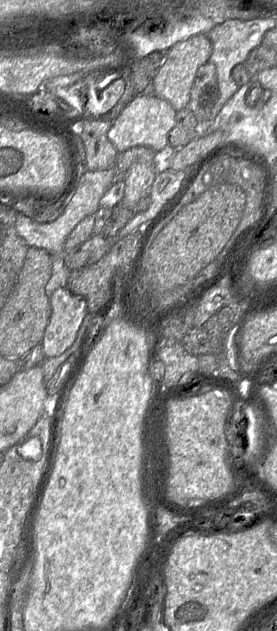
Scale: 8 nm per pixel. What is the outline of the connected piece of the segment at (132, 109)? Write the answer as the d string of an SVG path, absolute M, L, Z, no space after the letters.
M137 94L113 121L107 137L118 153L137 146L151 148L162 155L161 161L157 164L157 172L169 170L170 158L176 149L169 145L168 135L176 124L176 113L177 111L168 101L156 95Z

